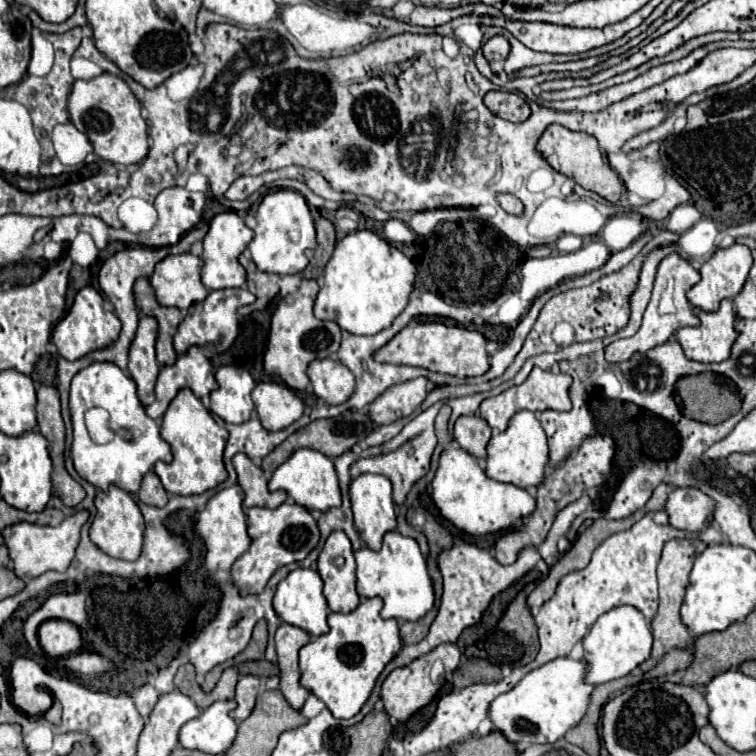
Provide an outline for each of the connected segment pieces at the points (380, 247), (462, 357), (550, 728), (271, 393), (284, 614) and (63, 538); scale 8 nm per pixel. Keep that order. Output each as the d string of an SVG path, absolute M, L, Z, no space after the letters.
M354 231L338 241L326 269L326 285L320 289L314 315L322 321L336 321L352 335L376 335L392 325L408 303L416 279L414 263L388 241L372 231Z
M410 323L394 339L374 353L378 363L424 367L436 373L448 373L456 377L480 377L490 369L490 357L486 351L486 339L478 331L464 327L446 327L444 323Z
M570 657L554 659L544 667L530 671L514 689L498 695L490 705L490 719L514 743L554 743L586 715L592 685L584 683L584 661Z
M262 381L252 391L252 399L262 421L262 427L268 431L280 431L302 417L304 405L298 395L274 381Z
M294 569L276 589L276 595L274 595L274 611L276 615L294 625L294 627L300 627L304 629L306 633L310 633L312 637L318 637L318 635L324 635L328 631L328 623L326 623L326 617L330 613L328 609L328 603L324 599L324 593L322 593L322 579L320 579L320 573L316 569Z
M82 509L70 517L66 517L56 527L42 527L34 523L16 523L12 527L4 529L4 543L10 551L10 559L14 561L14 573L22 579L34 579L50 569L54 571L66 571L70 561L74 559L78 541L80 541L80 529L88 519L88 511Z

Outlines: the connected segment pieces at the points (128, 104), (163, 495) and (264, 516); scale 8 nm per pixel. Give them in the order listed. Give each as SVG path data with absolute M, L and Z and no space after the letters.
M102 73L100 77L74 83L68 113L74 127L88 137L102 159L120 165L136 165L148 155L148 125L142 115L136 113L136 105L140 109L138 99L118 75Z
M154 471L144 475L138 497L140 497L142 503L154 505L154 507L164 507L168 503L168 493L162 487L162 483L160 483L160 479L158 479L158 475Z
M286 501L276 509L268 507L252 507L246 511L248 515L248 533L252 537L250 549L232 565L232 579L240 587L242 595L264 591L268 579L284 565L302 561L312 549L316 549L320 541L320 529L314 515L300 507L298 503Z

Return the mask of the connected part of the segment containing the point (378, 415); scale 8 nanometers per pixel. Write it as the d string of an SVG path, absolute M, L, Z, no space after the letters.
M416 377L392 385L370 405L370 419L378 425L388 425L394 423L396 419L408 417L426 399L428 395L426 383L428 379Z

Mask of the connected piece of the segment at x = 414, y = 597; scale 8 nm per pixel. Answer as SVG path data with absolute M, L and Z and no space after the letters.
M398 531L384 535L382 549L370 551L368 547L354 551L356 559L356 577L358 577L358 595L362 597L380 597L384 601L382 617L384 619L402 619L418 621L434 605L432 579L426 569L424 555L420 553L418 543L412 537L404 537Z

